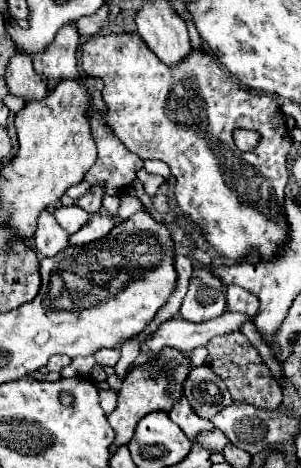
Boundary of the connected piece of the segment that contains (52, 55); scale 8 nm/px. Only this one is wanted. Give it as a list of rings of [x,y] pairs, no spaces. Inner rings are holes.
[[[69,23],[61,27],[55,41],[45,49],[45,53],[41,55],[41,63],[39,55],[33,57],[35,71],[47,79],[49,89],[53,89],[59,81],[79,77],[77,59],[75,59],[77,45],[79,45],[79,33],[75,29],[75,23]]]

